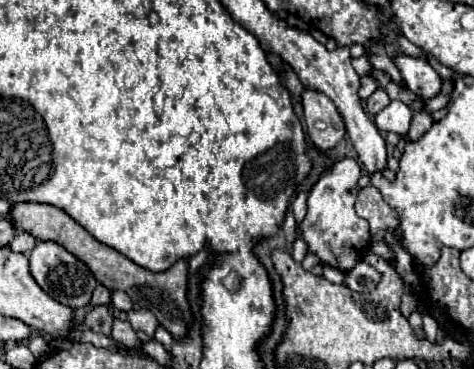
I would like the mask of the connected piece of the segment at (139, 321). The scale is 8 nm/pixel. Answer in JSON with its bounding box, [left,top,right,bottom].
[128,310,158,336]

